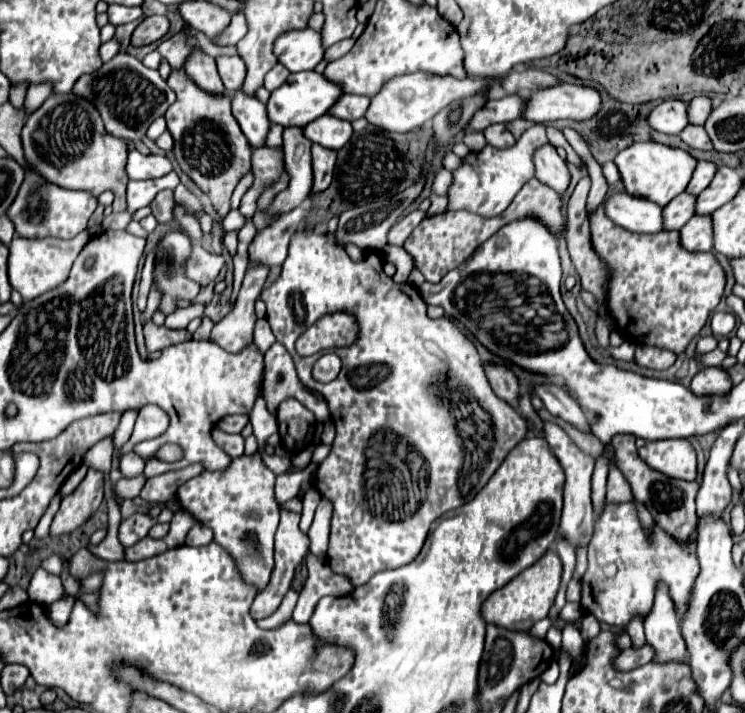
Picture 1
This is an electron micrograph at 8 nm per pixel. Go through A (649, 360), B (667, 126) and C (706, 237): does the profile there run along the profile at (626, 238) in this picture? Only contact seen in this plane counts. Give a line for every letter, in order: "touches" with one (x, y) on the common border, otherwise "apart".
A: touches (657, 347)
B: apart
C: touches (688, 249)

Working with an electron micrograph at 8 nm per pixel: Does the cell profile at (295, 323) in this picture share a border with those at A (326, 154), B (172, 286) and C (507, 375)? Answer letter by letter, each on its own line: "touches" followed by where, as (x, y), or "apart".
A: apart
B: apart
C: touches (492, 389)

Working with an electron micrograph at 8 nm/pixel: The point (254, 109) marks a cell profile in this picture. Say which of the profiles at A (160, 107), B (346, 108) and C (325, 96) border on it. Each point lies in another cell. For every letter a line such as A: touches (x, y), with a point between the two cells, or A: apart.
A: apart
B: apart
C: touches (268, 115)

